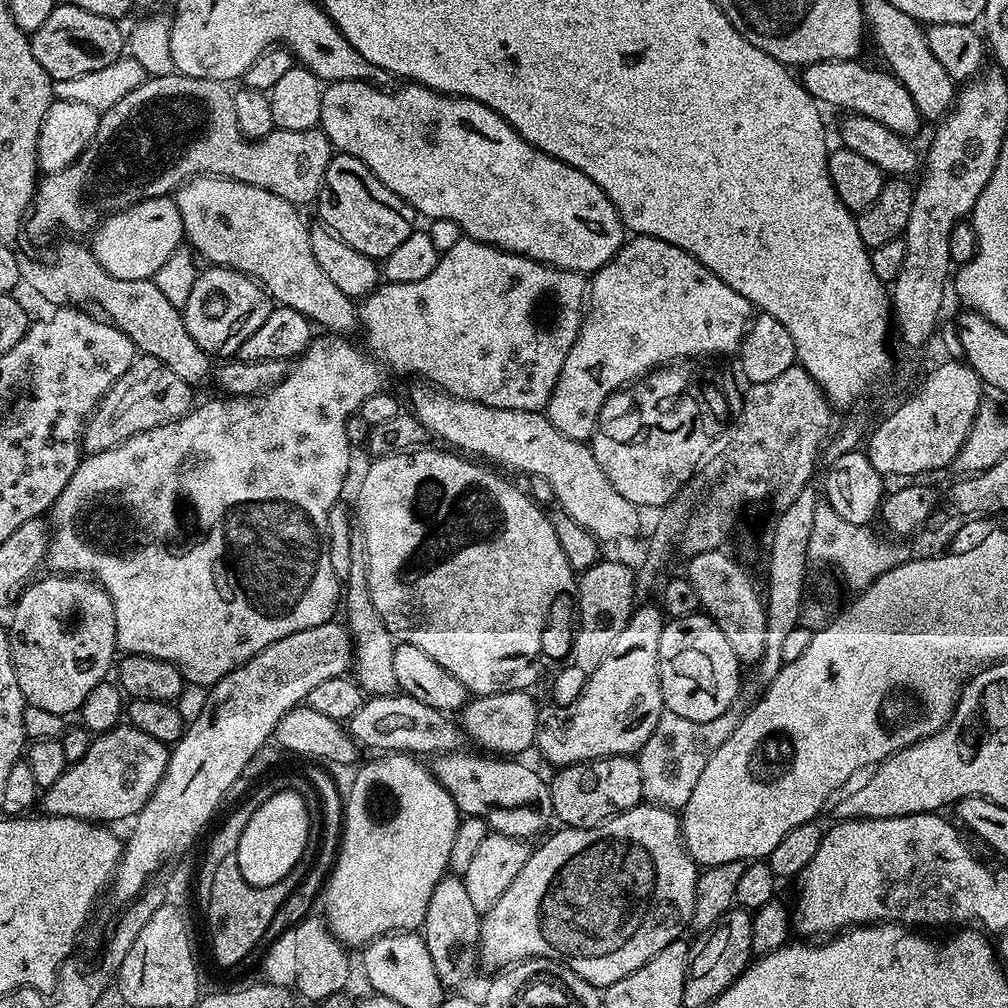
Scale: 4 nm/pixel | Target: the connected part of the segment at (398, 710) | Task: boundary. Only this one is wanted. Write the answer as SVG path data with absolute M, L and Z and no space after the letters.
M403 694L369 697L348 721L348 729L361 747L390 754L437 756L442 752L459 751L464 743L463 729L447 713Z

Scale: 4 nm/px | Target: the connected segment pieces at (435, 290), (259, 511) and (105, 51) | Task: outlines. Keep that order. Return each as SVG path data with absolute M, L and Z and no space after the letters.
M461 238L442 253L439 262L421 278L419 282L402 282L401 284L381 283L374 291L369 292L358 304L358 324L364 328L364 336L368 339L368 348L380 360L385 360L396 372L405 372L408 376L420 376L421 381L449 392L459 400L472 400L476 404L494 406L502 410L526 410L539 412L547 409L548 399L558 382L558 374L562 374L562 366L566 362L566 354L570 354L570 346L580 333L580 321L586 311L586 280L581 273L567 272L561 268L552 268L548 264L539 264L525 256L513 252L504 252L495 244L483 244L477 240Z
M320 334L313 339L301 356L289 367L288 372L269 392L258 396L233 396L231 398L222 398L224 400L208 400L205 404L197 403L191 412L187 412L182 418L172 420L168 424L158 426L154 430L146 430L142 434L134 434L126 442L122 442L116 448L111 448L105 452L94 452L85 455L80 461L80 465L74 470L70 482L66 482L66 490L58 494L58 498L52 503L50 509L50 535L48 538L48 550L46 553L46 564L53 573L56 574L79 574L84 578L91 578L95 583L104 589L104 593L110 598L114 606L114 626L116 627L116 646L121 653L129 656L149 656L158 658L173 664L184 676L189 685L205 684L211 686L216 684L226 674L233 672L238 666L245 664L254 654L266 650L270 642L278 642L278 638L286 638L286 634L298 634L298 630L310 630L310 626L322 626L337 615L338 605L342 600L342 580L341 577L334 574L334 566L330 566L330 550L328 549L328 531L326 522L330 510L341 499L340 491L344 488L344 479L348 476L348 463L352 460L354 448L349 444L346 436L346 422L352 415L359 413L362 402L370 398L374 393L381 391L380 372L376 369L376 364L368 356L363 356L354 345L351 339L345 338L340 334Z
M67 2L57 3L56 8L38 26L38 30L31 33L30 39L34 58L38 58L38 66L46 70L46 74L52 81L65 80L66 78L78 78L78 74L90 74L90 70L102 70L102 66L110 66L110 62L119 60L126 52L126 36L120 33L121 25L110 18L102 18L102 14L90 14L90 10L82 10L78 6L70 6Z

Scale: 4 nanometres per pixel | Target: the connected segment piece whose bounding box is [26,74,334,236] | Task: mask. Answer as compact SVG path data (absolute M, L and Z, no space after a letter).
M179 74L145 78L138 90L130 90L122 102L114 102L110 110L100 113L94 138L74 163L57 172L47 173L39 181L36 199L32 201L26 220L27 235L29 232L32 236L48 236L59 228L68 232L64 234L91 234L103 217L143 200L172 196L176 189L195 176L228 176L232 180L270 190L270 194L278 194L278 198L297 206L311 205L320 195L326 166L332 161L334 149L328 135L319 127L310 130L276 128L251 142L234 145L229 152L228 128L230 132L230 88L227 83Z

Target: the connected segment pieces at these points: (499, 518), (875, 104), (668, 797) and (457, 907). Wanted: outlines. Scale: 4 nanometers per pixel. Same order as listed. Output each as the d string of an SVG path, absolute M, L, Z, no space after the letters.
M421 446L414 452L373 459L360 480L354 516L366 538L368 581L370 598L374 598L374 610L382 614L382 622L386 622L386 630L390 630L393 638L401 644L418 646L422 654L430 654L430 658L434 658L442 670L450 670L450 674L454 674L454 678L458 678L458 682L462 682L462 686L466 686L473 697L531 689L531 684L540 676L540 624L544 624L544 608L548 608L548 600L552 600L561 589L576 589L577 573L558 542L558 534L549 513L544 513L518 485L503 480L499 471L483 463L473 462L452 450L439 452L432 447Z
M859 59L827 60L807 65L803 69L802 83L813 100L821 105L848 108L844 110L857 116L865 116L874 122L882 122L882 126L894 130L894 134L912 138L919 130L920 124L922 125L922 117L918 106L914 106L914 98L910 98L906 86L902 86L902 82L889 71L879 72L876 68L867 68L860 63Z
M736 706L728 708L710 722L690 722L690 718L665 710L662 718L658 718L658 726L654 726L654 734L650 734L638 753L644 800L659 808L682 810L686 802L690 802L690 794L694 794L694 786L698 786L706 762L714 758L714 750L718 750L740 724L742 712L738 709Z
M445 874L434 886L434 894L430 894L430 906L426 906L426 918L422 925L426 950L430 950L430 958L434 958L434 970L438 970L438 978L445 989L459 989L456 987L466 983L472 971L478 968L481 919L482 913L470 899L463 879L456 874Z

